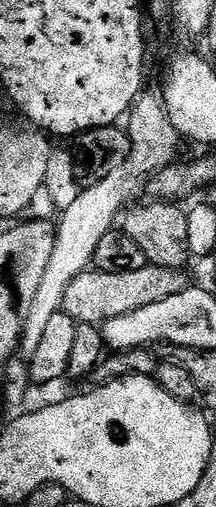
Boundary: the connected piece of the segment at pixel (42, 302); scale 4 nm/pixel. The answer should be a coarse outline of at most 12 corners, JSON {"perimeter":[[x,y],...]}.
{"perimeter":[[162,96],[132,107],[129,157],[60,214],[52,256],[22,331],[37,353],[65,290],[181,136]]}

